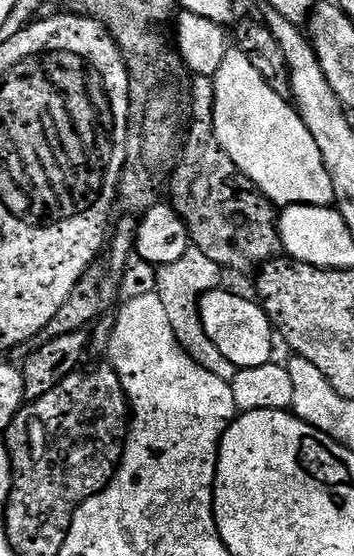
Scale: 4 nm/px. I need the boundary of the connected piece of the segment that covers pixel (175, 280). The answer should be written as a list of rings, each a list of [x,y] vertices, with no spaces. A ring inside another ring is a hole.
[[[190,247],[174,263],[168,263],[159,269],[150,262],[134,259],[120,274],[120,281],[122,281],[120,297],[122,301],[136,299],[136,295],[148,295],[155,292],[156,289],[160,295],[160,303],[164,303],[164,311],[168,314],[168,320],[172,322],[172,331],[176,335],[180,347],[184,347],[184,351],[188,351],[190,358],[196,363],[200,363],[200,367],[204,367],[204,371],[212,371],[212,375],[216,375],[216,379],[224,379],[229,382],[239,369],[232,363],[228,363],[228,359],[224,359],[224,355],[220,355],[220,347],[216,347],[216,343],[212,343],[212,339],[208,339],[208,331],[204,331],[204,323],[200,319],[198,310],[202,296],[223,284],[222,274],[224,274],[223,267],[217,265],[212,259],[208,259],[203,251],[195,247]]]

